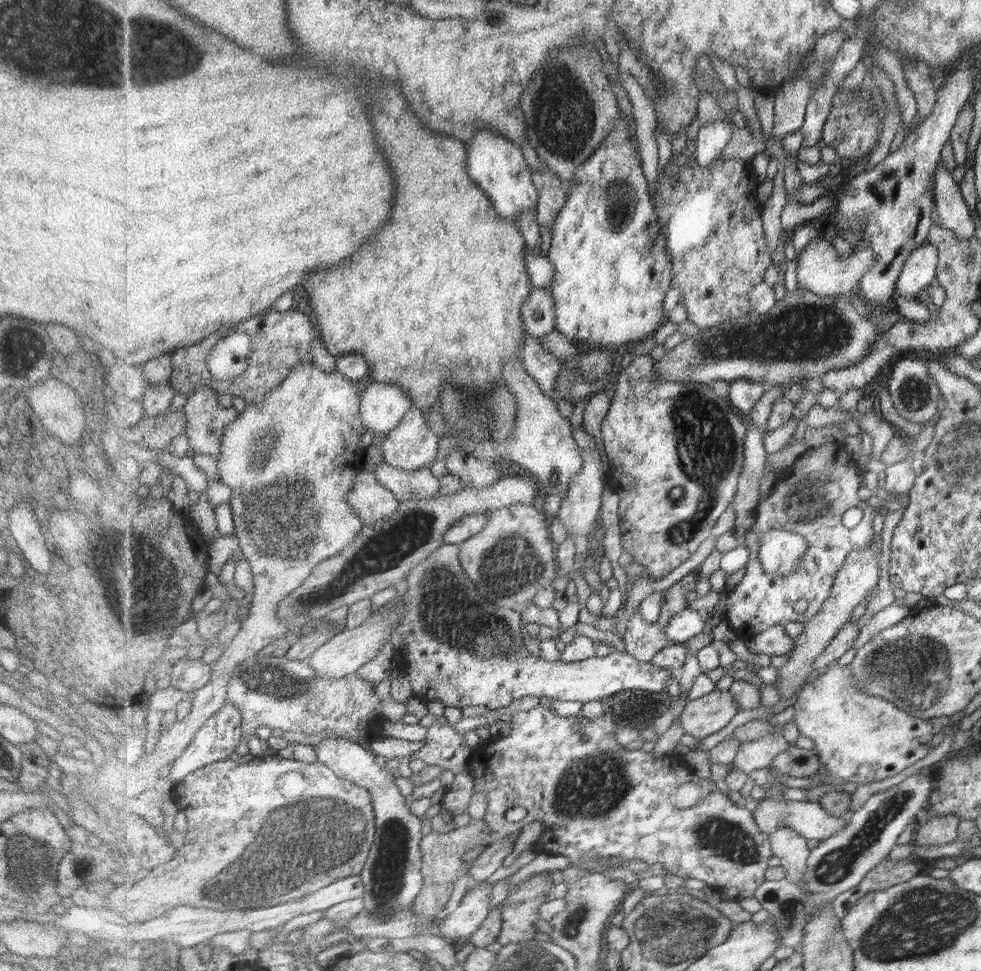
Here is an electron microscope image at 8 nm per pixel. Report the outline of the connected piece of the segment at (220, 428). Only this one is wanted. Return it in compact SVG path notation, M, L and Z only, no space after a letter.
M199 385L189 395L183 410L188 423L185 434L197 454L218 456L226 429L239 418L235 408L219 406L217 394L213 387Z

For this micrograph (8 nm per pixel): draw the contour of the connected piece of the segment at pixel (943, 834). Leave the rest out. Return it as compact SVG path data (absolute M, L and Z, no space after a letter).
M928 812L926 824L916 826L913 843L919 846L941 846L957 841L961 818L957 815L935 815Z

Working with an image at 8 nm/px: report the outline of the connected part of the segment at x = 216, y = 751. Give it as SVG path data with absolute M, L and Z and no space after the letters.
M229 701L229 704L224 706L217 716L209 718L207 724L199 730L199 734L195 736L191 746L185 750L185 754L170 769L169 780L177 785L185 780L189 774L205 768L205 766L235 757L235 748L239 746L240 742L244 742L241 726L243 726L241 709L238 704Z

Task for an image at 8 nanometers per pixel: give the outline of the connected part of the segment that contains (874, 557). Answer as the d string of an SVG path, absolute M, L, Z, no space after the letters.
M879 539L879 548L875 548L875 550L873 550L871 544L868 544L868 546L851 553L847 558L847 564L843 566L843 570L839 572L839 576L835 579L833 596L830 596L823 603L821 610L814 616L814 619L809 621L809 624L805 624L805 632L803 632L803 636L797 638L797 646L794 646L794 649L786 654L789 656L786 665L779 663L780 680L775 684L781 694L779 700L791 698L801 688L805 678L811 674L812 669L815 669L814 660L824 651L826 646L831 644L833 637L837 636L839 630L851 618L854 610L863 601L866 601L871 590L879 584L879 580L881 580L879 558L882 553L880 544L881 539Z

